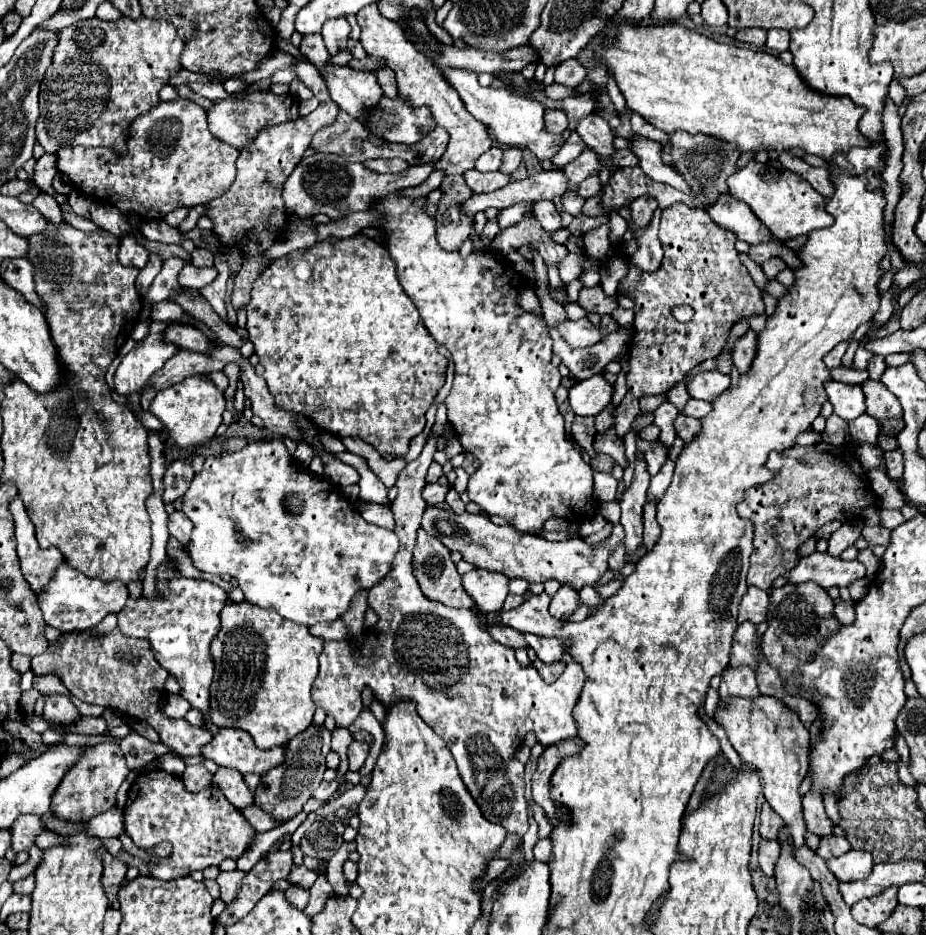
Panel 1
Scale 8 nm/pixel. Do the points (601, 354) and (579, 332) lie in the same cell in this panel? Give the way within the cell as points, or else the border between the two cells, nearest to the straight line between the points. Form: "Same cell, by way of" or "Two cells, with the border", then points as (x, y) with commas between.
Two cells, with the border (557, 329), (563, 340), (571, 348), (576, 349), (597, 345), (604, 340), (604, 336)

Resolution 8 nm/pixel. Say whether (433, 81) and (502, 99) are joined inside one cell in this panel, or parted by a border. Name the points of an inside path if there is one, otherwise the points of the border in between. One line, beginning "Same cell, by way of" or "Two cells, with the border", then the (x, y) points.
Two cells, with the border (436, 65), (443, 78), (457, 90), (457, 94), (461, 97), (465, 108), (479, 122), (482, 122), (482, 125), (488, 128), (495, 144)

